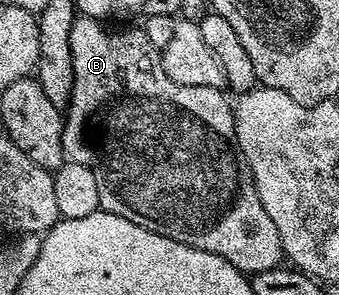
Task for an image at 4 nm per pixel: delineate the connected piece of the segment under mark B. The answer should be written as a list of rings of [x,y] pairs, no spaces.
[[[76,17],[70,29],[70,53],[73,55],[73,89],[64,116],[64,153],[71,162],[86,165],[90,173],[94,173],[94,181],[98,181],[98,201],[100,210],[109,211],[118,217],[126,217],[126,221],[134,221],[134,225],[142,225],[159,235],[170,237],[179,243],[190,245],[194,249],[202,249],[230,261],[239,271],[251,277],[263,271],[273,271],[285,262],[286,256],[282,237],[278,237],[278,229],[274,229],[274,221],[270,221],[270,213],[262,209],[262,201],[256,192],[252,180],[252,171],[236,140],[236,117],[233,104],[228,103],[225,93],[218,87],[202,85],[178,85],[178,81],[166,75],[166,69],[160,60],[161,48],[150,45],[146,41],[143,30],[128,31],[119,35],[116,31],[107,31],[105,24],[98,19]]]

